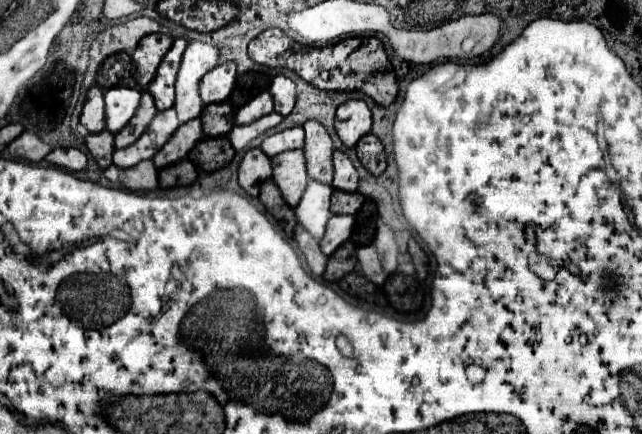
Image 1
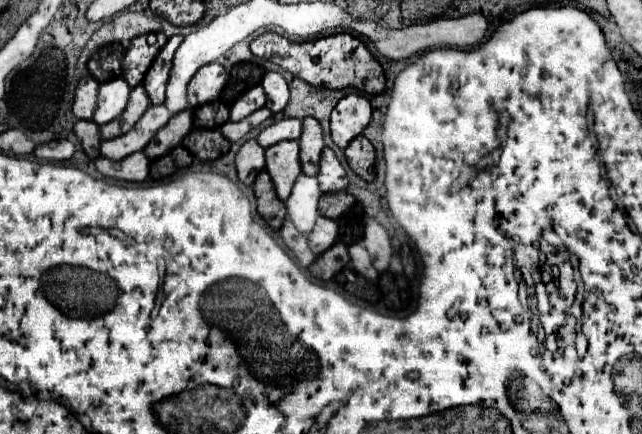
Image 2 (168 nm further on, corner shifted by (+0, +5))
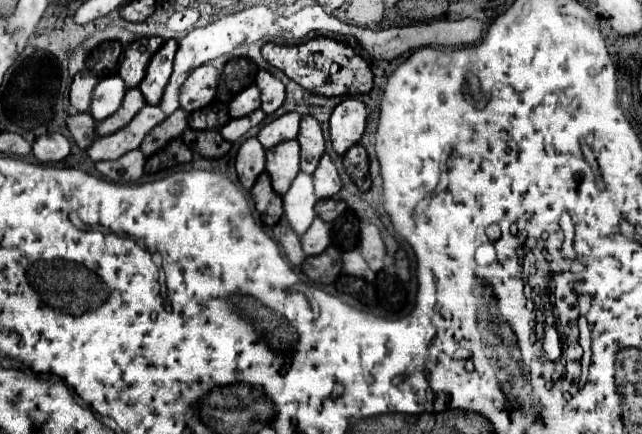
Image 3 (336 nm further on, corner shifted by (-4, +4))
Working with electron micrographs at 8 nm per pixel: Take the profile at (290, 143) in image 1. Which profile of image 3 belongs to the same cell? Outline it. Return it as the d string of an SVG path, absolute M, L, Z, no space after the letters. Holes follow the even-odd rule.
M286 113L268 125L264 125L258 133L258 141L264 145L264 149L270 149L282 141L296 139L300 129L300 115L298 113Z

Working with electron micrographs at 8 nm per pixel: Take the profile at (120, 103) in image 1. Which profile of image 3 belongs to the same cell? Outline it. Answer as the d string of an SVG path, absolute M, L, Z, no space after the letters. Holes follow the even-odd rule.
M122 77L102 79L94 89L90 115L96 121L102 121L102 119L114 115L120 109L124 95L126 95L126 85L124 85Z

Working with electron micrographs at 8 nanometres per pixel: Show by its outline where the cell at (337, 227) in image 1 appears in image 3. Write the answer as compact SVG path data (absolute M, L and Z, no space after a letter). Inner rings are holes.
M316 217L314 223L310 225L310 229L302 235L302 247L306 255L320 255L326 247L330 245L330 229L326 227L326 223Z

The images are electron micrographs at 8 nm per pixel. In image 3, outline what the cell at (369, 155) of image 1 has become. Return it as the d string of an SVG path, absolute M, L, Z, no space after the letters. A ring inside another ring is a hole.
M354 145L344 155L344 167L350 175L350 179L358 185L360 191L368 191L372 185L372 179L368 177L368 153L362 145Z

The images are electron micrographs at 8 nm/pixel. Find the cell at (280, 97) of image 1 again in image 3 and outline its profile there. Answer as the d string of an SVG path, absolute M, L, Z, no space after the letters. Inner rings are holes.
M260 71L258 77L256 77L256 85L262 93L262 97L260 97L262 99L262 111L268 113L268 115L274 113L286 99L284 83L278 77L274 77L272 73Z

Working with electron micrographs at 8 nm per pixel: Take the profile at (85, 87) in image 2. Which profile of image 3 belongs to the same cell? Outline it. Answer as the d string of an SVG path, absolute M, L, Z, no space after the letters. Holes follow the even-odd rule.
M76 75L70 87L70 103L76 111L80 113L88 113L90 111L90 101L92 101L92 93L96 87L96 79L92 75Z

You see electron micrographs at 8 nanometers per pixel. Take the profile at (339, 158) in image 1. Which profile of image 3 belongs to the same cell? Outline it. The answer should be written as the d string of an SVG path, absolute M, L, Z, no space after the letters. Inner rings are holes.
M326 153L322 155L320 165L318 165L318 169L314 171L312 177L314 177L314 191L320 199L334 197L342 189L342 181L338 177L338 171L336 171L332 159Z

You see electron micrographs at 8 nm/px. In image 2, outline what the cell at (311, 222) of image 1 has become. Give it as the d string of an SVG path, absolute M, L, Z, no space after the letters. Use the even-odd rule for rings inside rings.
M300 174L292 188L292 194L284 202L286 218L292 220L294 226L304 234L308 234L310 228L314 228L314 222L318 218L320 196L322 192L318 188L318 180L306 174Z

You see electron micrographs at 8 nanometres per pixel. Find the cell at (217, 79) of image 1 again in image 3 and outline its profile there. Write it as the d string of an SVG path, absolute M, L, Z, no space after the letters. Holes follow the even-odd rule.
M202 65L202 67L194 69L180 89L180 107L186 113L206 107L214 99L216 87L218 87L216 67Z

